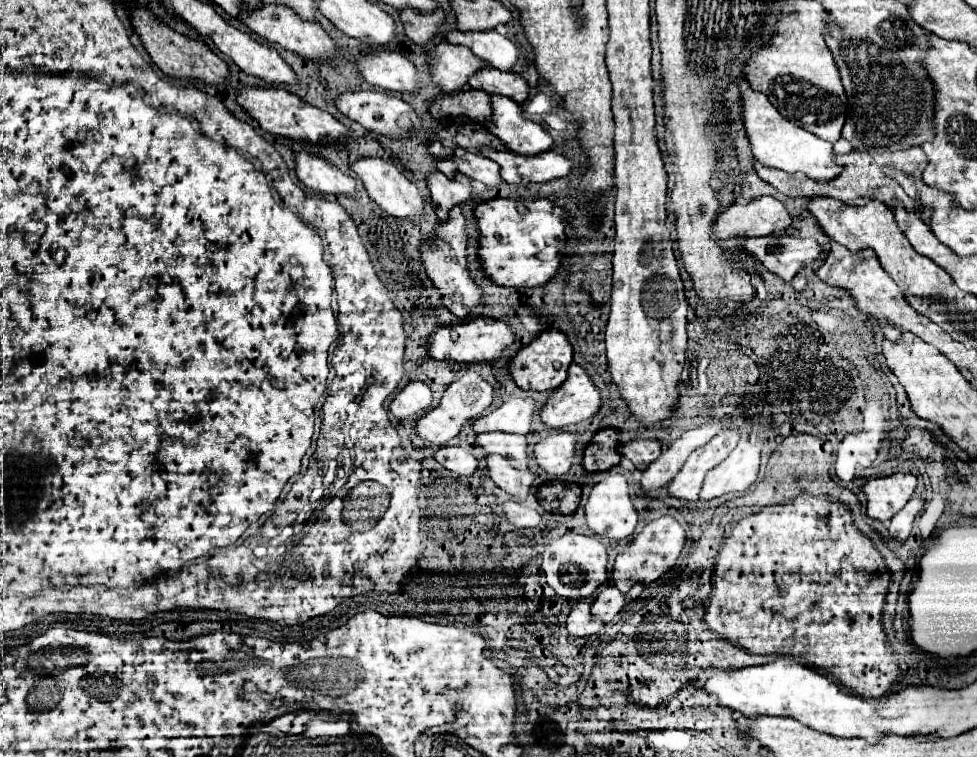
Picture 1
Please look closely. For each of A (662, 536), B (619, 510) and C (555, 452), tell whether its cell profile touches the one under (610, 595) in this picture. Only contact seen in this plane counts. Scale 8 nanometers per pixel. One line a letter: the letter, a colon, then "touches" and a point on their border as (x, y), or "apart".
A: touches (617, 588)
B: apart
C: apart

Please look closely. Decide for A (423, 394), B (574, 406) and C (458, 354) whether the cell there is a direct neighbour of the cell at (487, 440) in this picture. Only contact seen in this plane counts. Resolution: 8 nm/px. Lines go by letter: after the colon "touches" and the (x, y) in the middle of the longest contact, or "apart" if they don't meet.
A: apart
B: apart
C: apart

